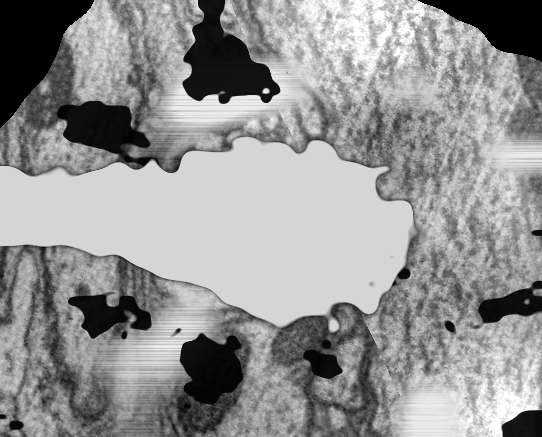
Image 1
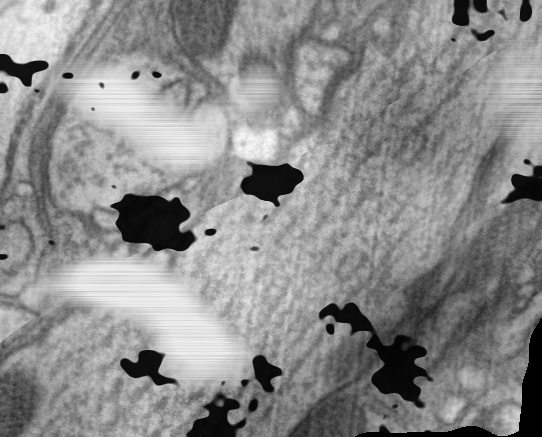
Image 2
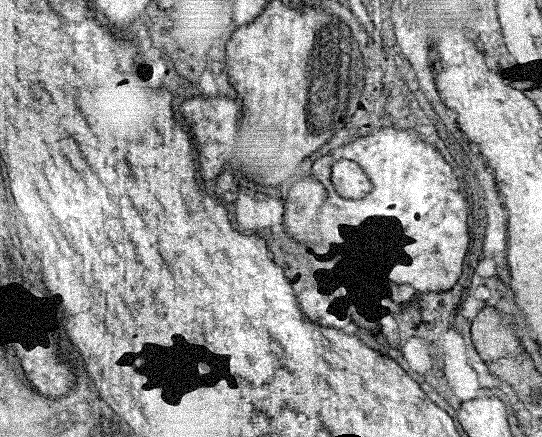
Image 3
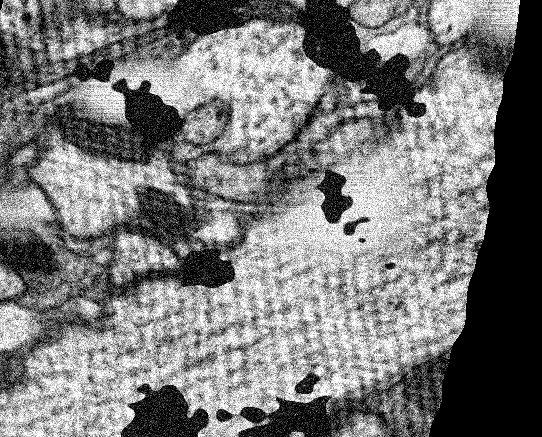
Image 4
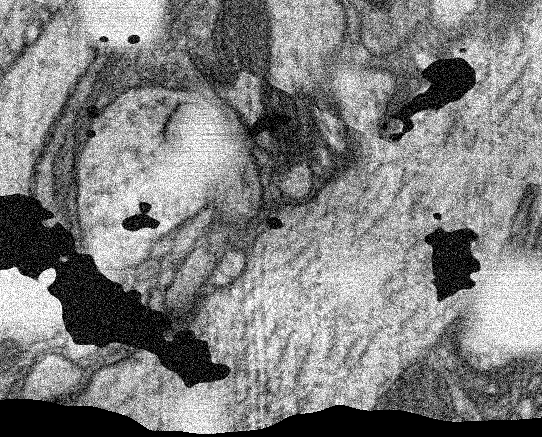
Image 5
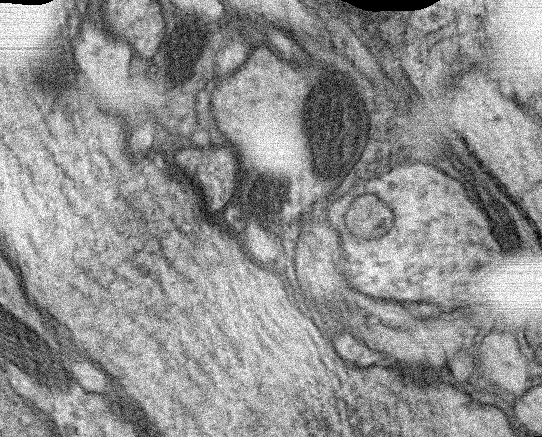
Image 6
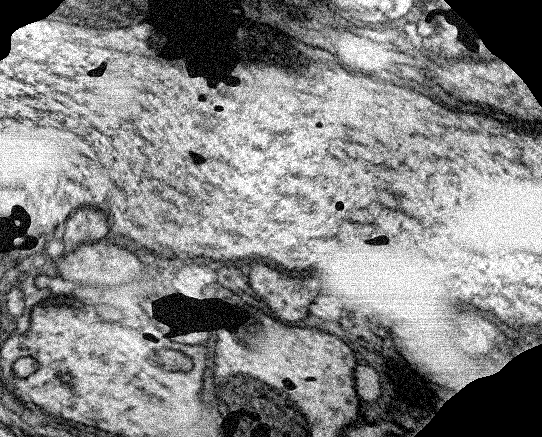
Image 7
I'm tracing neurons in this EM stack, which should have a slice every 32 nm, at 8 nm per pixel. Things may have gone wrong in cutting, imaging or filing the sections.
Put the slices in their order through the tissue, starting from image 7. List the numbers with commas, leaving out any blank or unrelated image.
7, 1, 2, 3, 4, 6, 5

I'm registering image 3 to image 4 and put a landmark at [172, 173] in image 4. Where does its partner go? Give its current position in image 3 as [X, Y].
[299, 165]

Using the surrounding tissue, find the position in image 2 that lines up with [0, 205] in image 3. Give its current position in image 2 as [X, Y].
[483, 204]

